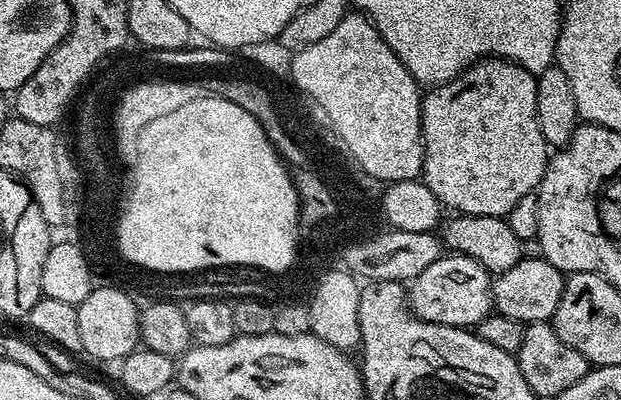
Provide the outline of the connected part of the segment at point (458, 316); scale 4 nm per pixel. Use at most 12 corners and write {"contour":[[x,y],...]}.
{"contour":[[444,255],[408,282],[421,321],[469,329],[493,309],[491,274]]}

